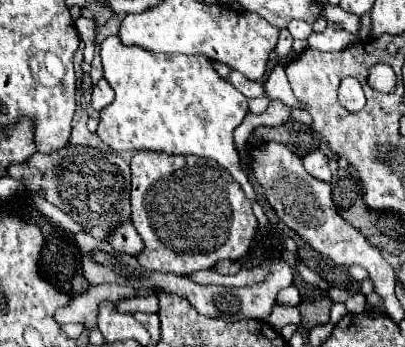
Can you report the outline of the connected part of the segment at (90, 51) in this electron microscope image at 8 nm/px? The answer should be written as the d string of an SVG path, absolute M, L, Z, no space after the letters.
M75 19L75 27L85 43L83 51L84 61L91 63L95 53L95 21L93 19Z

